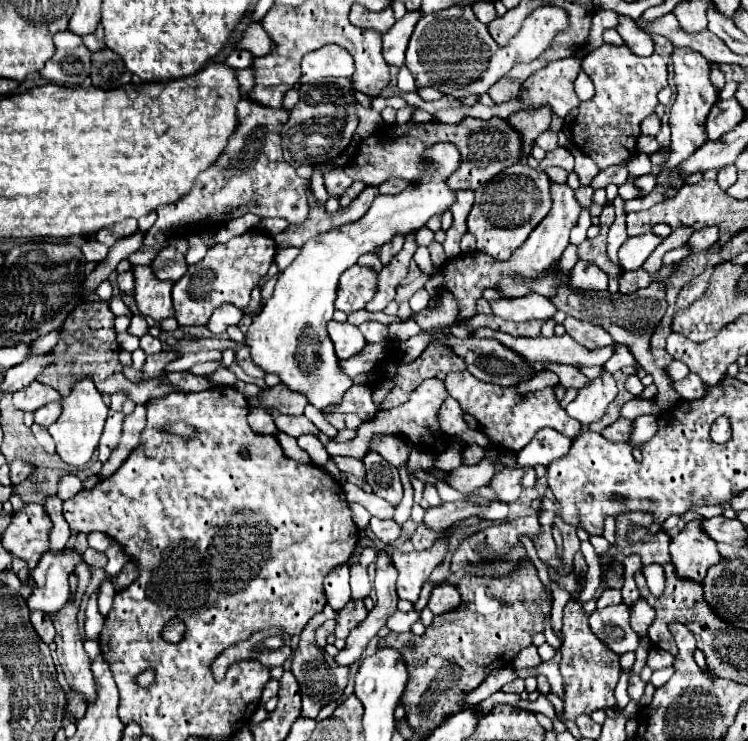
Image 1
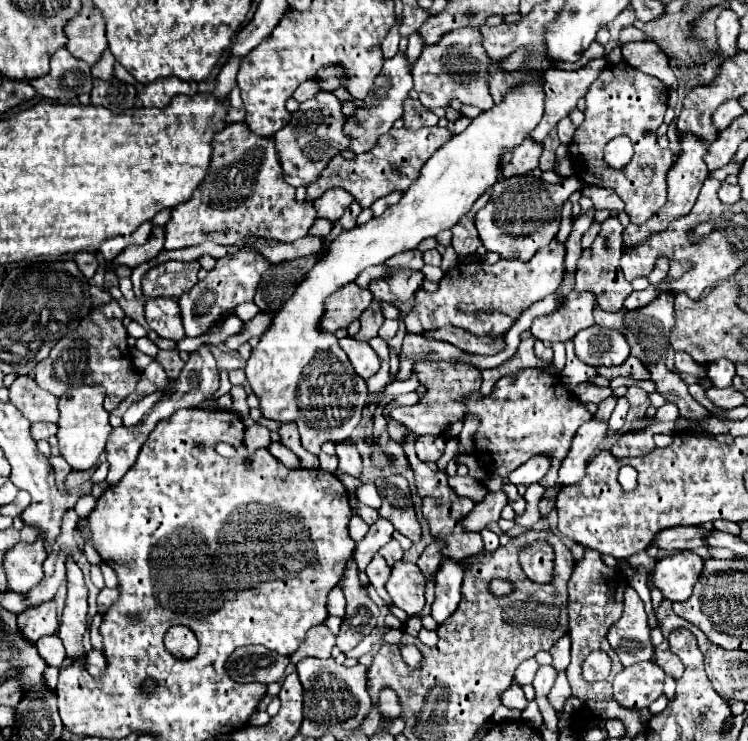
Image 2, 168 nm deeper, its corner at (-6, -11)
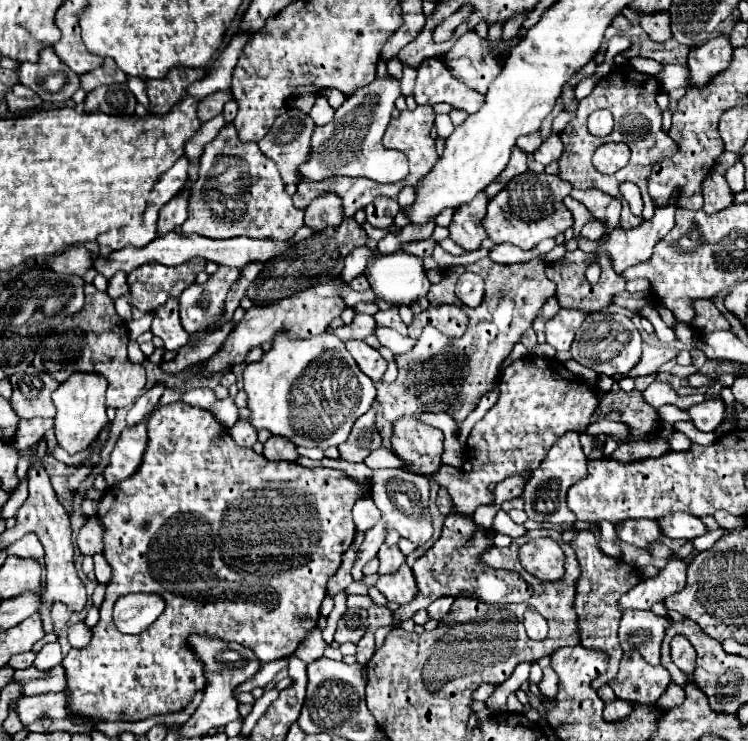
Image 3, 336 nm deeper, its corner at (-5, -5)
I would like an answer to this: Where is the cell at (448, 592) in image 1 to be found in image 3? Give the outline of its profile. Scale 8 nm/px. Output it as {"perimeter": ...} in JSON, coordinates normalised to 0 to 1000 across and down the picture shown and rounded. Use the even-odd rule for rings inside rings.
{"perimeter":[[[592,804],[592,807],[584,807],[574,821],[571,821],[571,826],[574,826],[574,834],[579,834],[579,837],[592,837],[592,831],[600,826],[600,821],[603,821],[603,815],[606,815],[606,804]]]}

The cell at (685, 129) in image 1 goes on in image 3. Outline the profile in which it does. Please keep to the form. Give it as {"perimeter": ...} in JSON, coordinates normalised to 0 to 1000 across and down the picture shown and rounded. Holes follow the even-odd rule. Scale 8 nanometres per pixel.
{"perimeter":[[[905,265],[894,270],[894,278],[878,281],[876,291],[870,297],[857,300],[857,305],[841,310],[830,310],[830,308],[817,310],[806,324],[803,335],[798,337],[798,343],[811,340],[820,348],[820,362],[828,370],[841,359],[862,354],[870,345],[873,332],[900,308],[902,283],[905,283],[902,273]]]}

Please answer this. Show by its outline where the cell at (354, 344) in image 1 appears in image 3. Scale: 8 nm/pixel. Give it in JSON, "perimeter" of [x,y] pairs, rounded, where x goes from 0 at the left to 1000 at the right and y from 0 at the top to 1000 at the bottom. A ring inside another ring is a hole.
{"perimeter":[[[467,459],[461,462],[467,478],[480,491],[480,497],[499,513],[507,516],[512,502],[517,499],[517,486],[507,478],[507,472],[491,467],[485,459]]]}

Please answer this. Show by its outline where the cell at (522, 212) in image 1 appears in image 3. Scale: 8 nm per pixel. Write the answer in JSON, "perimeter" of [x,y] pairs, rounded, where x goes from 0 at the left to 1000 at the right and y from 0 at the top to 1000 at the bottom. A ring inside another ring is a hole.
{"perimeter":[[[713,229],[699,232],[697,238],[678,246],[678,251],[654,270],[646,305],[651,318],[662,329],[686,329],[697,337],[715,335],[729,321],[742,321],[766,305],[766,291],[753,275],[753,265],[763,259],[761,246],[750,246],[745,235],[715,235]]]}

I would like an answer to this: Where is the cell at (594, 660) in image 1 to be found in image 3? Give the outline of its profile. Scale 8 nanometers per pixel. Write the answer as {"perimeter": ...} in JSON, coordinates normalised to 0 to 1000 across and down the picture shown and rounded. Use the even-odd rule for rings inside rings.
{"perimeter":[[[790,715],[774,718],[766,726],[763,740],[769,742],[774,764],[777,764],[777,777],[771,780],[771,802],[769,802],[774,866],[777,866],[777,872],[785,872],[785,874],[803,874],[803,877],[814,880],[814,885],[817,885],[814,904],[806,912],[793,918],[793,928],[798,931],[822,915],[822,910],[828,904],[830,885],[833,885],[833,877],[830,877],[828,864],[825,864],[825,848],[828,848],[828,837],[830,837],[830,823],[825,821],[825,810],[836,799],[841,799],[857,783],[857,777],[854,777],[852,767],[841,764],[838,758],[822,756],[822,753],[806,748],[798,740],[798,729],[795,729],[795,721]]]}

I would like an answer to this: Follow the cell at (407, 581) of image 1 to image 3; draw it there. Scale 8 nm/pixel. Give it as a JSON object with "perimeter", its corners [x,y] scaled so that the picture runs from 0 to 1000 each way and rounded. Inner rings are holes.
{"perimeter":[[[539,761],[525,775],[509,775],[504,783],[504,796],[517,804],[520,812],[533,818],[547,815],[557,804],[557,785],[552,780],[552,769],[547,761]]]}

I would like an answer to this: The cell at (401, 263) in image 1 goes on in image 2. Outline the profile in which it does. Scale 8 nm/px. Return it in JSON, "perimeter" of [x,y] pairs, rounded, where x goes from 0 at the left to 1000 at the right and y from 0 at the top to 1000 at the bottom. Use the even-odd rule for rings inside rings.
{"perimeter":[[[500,405],[500,408],[495,410],[495,416],[489,416],[489,421],[481,426],[484,443],[481,443],[481,448],[479,448],[473,456],[476,456],[476,459],[484,459],[484,462],[492,462],[495,456],[500,456],[500,453],[505,451],[505,443],[511,440],[511,435],[513,435],[513,426],[511,426],[511,421],[508,421],[505,408]]]}

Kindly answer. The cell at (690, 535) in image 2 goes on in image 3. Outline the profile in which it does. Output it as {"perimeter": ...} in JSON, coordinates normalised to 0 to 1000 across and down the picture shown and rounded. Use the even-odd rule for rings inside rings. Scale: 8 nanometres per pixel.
{"perimeter":[[[862,699],[830,704],[830,710],[825,710],[825,721],[833,731],[846,734],[860,742],[865,742],[870,734],[881,731],[881,726],[886,723],[878,702],[862,702]]]}

